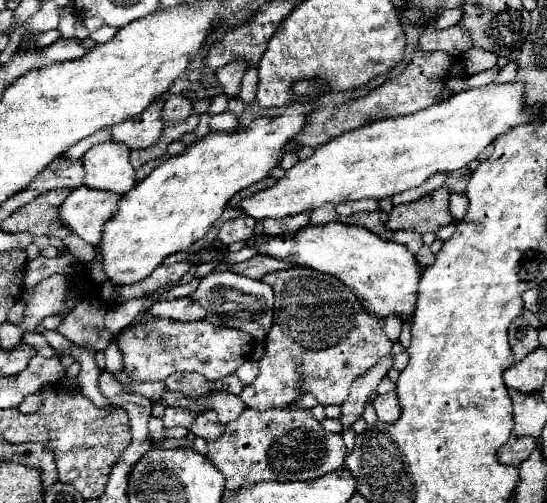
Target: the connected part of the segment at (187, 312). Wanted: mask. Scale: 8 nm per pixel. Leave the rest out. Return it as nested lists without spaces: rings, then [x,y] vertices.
[[[182,297],[174,301],[158,301],[150,307],[150,313],[156,317],[170,317],[178,321],[194,321],[204,317],[202,307],[198,307],[198,303],[190,303],[190,297]]]

